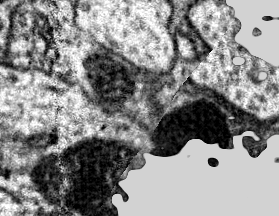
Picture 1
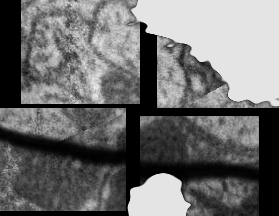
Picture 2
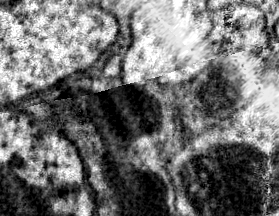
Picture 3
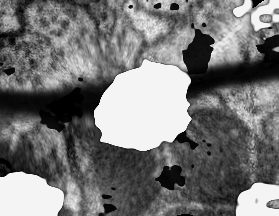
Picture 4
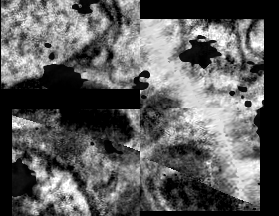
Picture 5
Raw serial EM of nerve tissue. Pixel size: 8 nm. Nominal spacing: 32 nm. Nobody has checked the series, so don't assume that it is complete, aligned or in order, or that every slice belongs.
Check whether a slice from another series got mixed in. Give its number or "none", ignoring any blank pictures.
none

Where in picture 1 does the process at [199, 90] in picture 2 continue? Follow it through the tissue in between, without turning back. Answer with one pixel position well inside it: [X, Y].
[183, 49]

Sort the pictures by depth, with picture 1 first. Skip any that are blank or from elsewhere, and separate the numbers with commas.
1, 2, 3, 4, 5

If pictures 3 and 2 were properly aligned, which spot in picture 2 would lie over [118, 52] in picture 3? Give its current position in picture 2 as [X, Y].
[192, 72]

